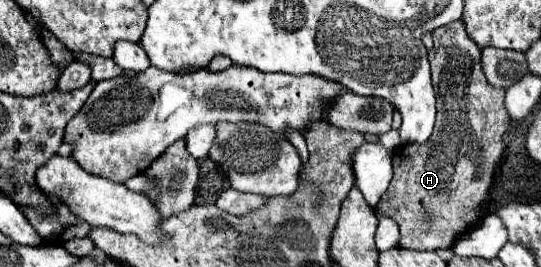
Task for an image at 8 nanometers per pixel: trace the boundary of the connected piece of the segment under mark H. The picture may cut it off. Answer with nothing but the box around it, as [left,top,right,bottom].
[375,21,511,251]

